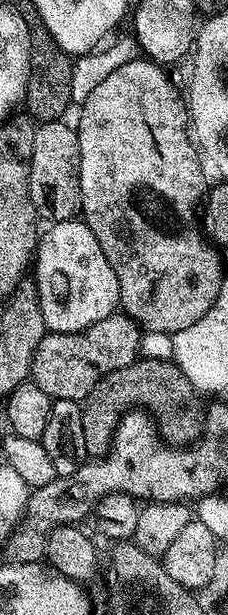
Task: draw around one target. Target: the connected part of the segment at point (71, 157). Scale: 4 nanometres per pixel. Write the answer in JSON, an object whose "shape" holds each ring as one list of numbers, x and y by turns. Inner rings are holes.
{"shape":[[42,121,34,128,32,141,32,161,30,162,30,200,38,211,38,218,51,224,62,223,65,219,75,218,82,206,80,193,80,141,78,132,66,121]]}

